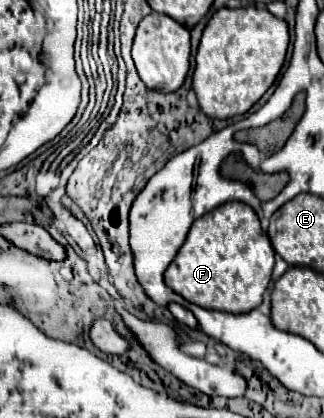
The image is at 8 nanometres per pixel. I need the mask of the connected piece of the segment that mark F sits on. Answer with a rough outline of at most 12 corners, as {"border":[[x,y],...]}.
{"border":[[256,212],[194,220],[164,278],[230,314],[262,304],[274,248]]}

